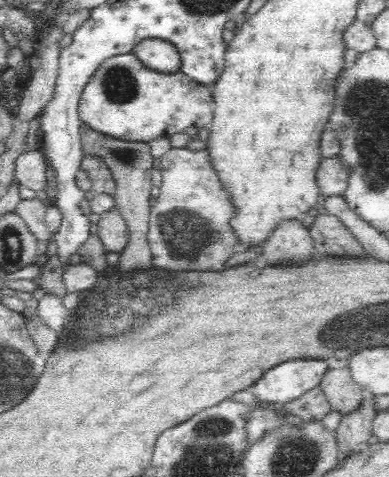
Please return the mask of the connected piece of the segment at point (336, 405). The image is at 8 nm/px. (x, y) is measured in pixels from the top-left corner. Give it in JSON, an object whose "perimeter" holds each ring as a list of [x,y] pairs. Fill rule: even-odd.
{"perimeter":[[[345,363],[338,369],[328,368],[327,373],[323,376],[320,386],[329,402],[329,407],[332,411],[338,411],[342,416],[353,413],[356,409],[359,409],[363,394],[365,393],[365,391],[353,381],[349,366]]]}

